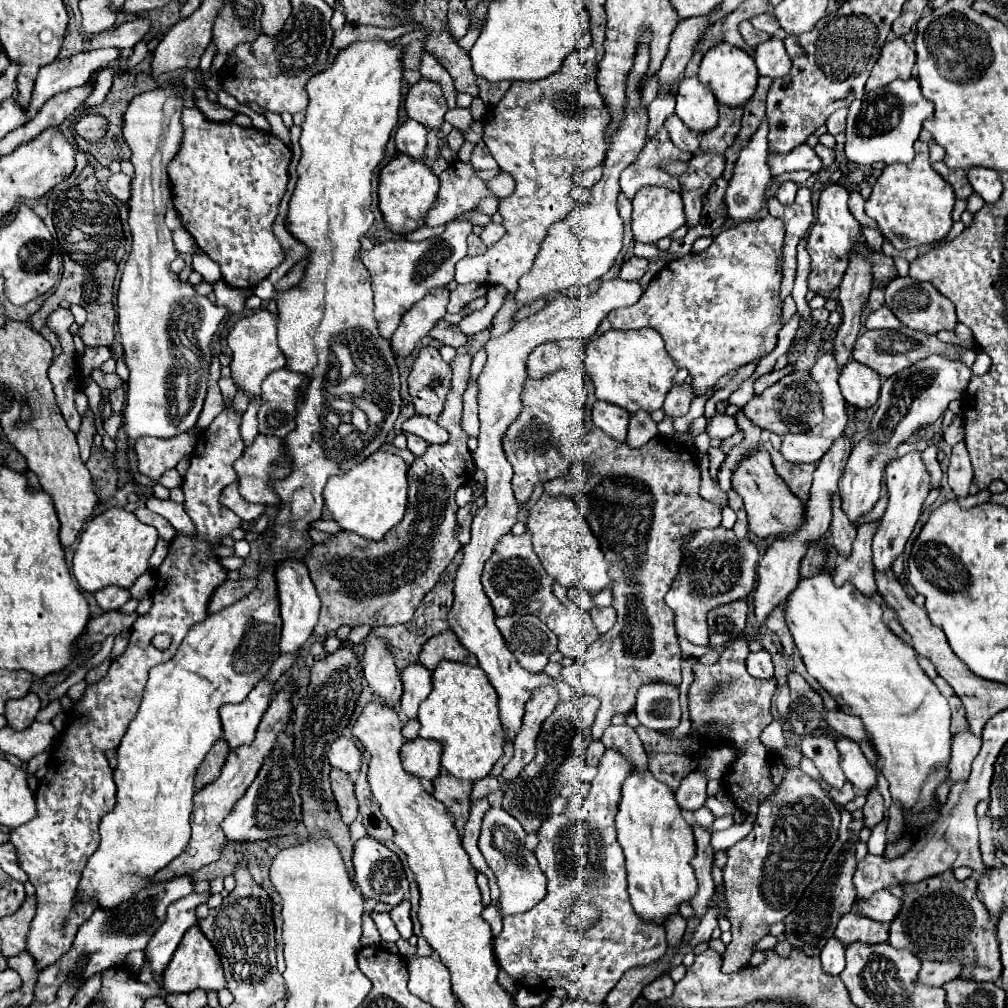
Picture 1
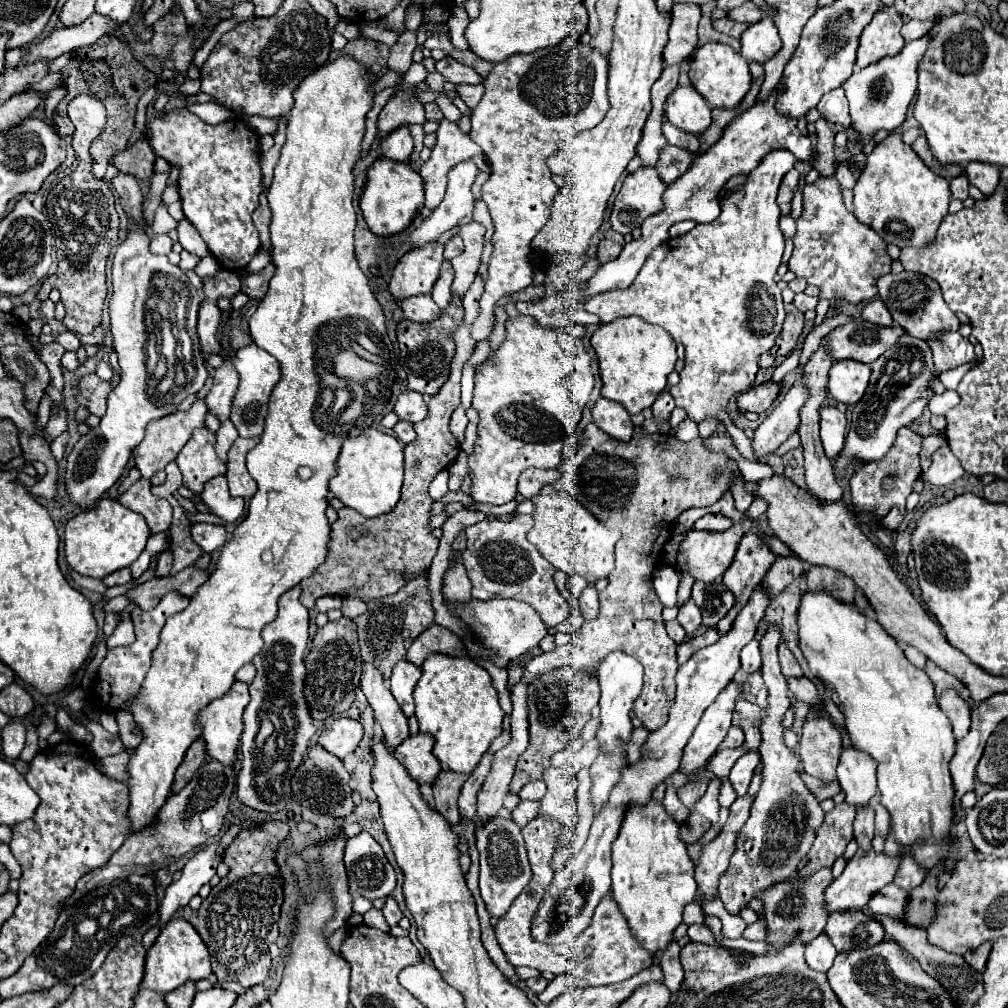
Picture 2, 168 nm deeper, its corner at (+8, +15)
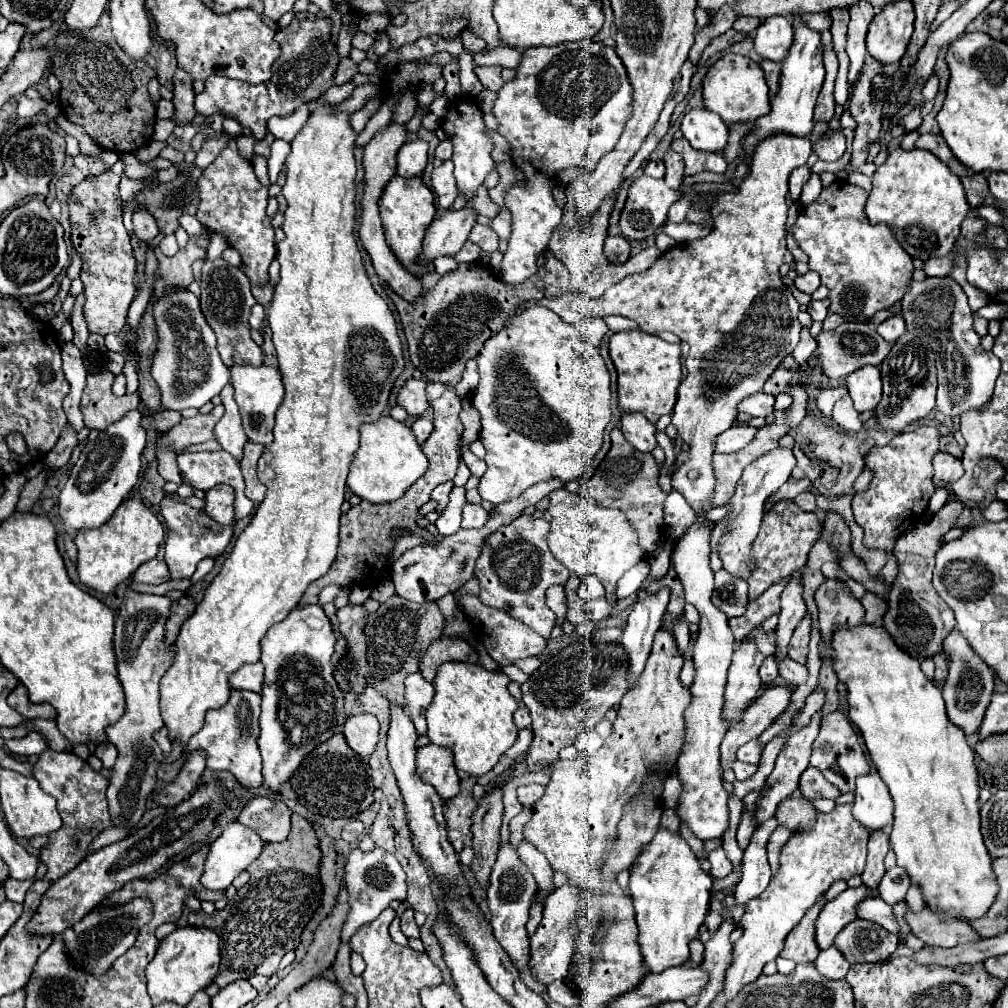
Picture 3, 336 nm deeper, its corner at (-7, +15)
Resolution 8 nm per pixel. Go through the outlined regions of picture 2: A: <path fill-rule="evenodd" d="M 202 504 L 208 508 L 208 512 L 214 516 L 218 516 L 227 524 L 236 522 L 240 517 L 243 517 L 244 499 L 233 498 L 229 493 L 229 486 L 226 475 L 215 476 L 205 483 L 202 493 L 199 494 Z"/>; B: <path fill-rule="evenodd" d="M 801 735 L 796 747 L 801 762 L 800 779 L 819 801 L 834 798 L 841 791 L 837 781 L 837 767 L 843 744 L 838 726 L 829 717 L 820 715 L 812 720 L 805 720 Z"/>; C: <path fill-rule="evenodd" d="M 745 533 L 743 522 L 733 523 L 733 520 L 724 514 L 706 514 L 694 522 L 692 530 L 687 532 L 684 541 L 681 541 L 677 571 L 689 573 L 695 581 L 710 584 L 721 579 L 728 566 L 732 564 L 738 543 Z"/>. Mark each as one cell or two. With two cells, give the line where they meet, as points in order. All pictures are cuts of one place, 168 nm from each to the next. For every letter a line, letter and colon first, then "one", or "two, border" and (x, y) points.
A: one
B: two, border (801, 771), (805, 771), (822, 781), (836, 780)
C: two, border (733, 523), (722, 530), (691, 531)

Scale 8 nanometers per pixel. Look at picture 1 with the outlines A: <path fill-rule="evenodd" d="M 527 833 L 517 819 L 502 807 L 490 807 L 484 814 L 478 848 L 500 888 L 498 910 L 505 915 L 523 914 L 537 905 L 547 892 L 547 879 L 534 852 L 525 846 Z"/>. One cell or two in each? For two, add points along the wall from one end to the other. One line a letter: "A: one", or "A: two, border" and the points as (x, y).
A: one

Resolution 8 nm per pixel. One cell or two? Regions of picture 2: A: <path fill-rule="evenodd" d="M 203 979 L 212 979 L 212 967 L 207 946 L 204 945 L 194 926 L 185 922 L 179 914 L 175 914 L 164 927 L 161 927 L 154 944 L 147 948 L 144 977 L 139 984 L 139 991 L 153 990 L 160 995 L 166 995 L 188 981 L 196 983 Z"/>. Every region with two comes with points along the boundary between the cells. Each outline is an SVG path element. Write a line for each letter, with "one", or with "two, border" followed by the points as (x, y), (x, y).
A: one

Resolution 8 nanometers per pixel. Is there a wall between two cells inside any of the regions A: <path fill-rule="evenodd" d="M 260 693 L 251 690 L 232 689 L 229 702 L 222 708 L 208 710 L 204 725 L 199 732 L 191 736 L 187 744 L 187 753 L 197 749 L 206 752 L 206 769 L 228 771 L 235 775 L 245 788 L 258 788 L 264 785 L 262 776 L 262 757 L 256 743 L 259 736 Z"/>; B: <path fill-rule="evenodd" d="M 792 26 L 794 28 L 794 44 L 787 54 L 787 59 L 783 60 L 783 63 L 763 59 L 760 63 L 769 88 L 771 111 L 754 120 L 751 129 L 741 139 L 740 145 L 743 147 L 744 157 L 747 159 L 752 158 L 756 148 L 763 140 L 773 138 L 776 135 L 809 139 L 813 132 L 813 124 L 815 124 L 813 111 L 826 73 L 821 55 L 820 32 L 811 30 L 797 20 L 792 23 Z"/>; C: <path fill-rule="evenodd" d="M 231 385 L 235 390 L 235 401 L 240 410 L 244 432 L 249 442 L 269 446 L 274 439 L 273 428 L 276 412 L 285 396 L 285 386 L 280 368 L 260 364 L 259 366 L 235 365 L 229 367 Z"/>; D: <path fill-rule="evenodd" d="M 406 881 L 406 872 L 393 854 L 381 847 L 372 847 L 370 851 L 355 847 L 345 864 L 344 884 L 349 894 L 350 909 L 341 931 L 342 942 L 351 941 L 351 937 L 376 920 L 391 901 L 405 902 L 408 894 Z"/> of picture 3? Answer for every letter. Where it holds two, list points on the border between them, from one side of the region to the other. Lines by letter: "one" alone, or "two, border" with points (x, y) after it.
A: one
B: two, border (782, 63), (778, 89), (770, 99)
C: one
D: one

